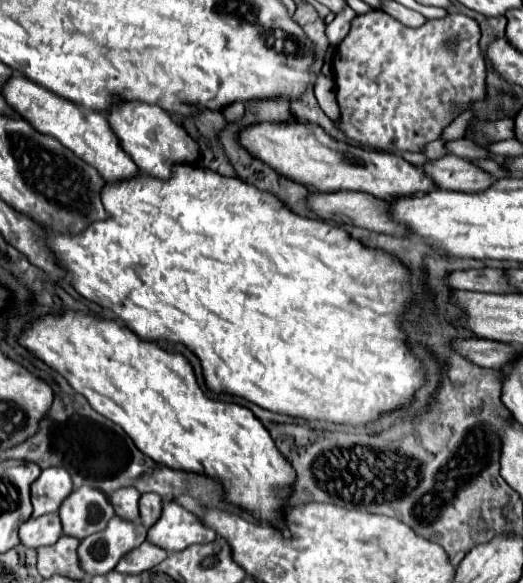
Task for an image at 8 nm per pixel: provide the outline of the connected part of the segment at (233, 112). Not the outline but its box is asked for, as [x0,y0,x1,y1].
[221,102,245,122]

